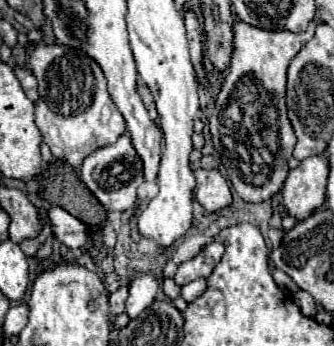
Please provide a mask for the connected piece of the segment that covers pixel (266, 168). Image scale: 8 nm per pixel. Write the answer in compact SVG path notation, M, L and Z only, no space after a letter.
M239 18L233 24L233 56L229 74L225 76L221 90L215 98L215 106L209 116L211 140L215 150L219 152L219 160L233 182L235 192L247 202L263 202L277 194L289 174L289 158L293 156L293 148L297 144L295 130L287 116L285 104L285 84L287 84L287 66L295 58L295 54L313 38L315 22L309 24L305 32L289 32L289 30L259 30L257 26L247 26Z

